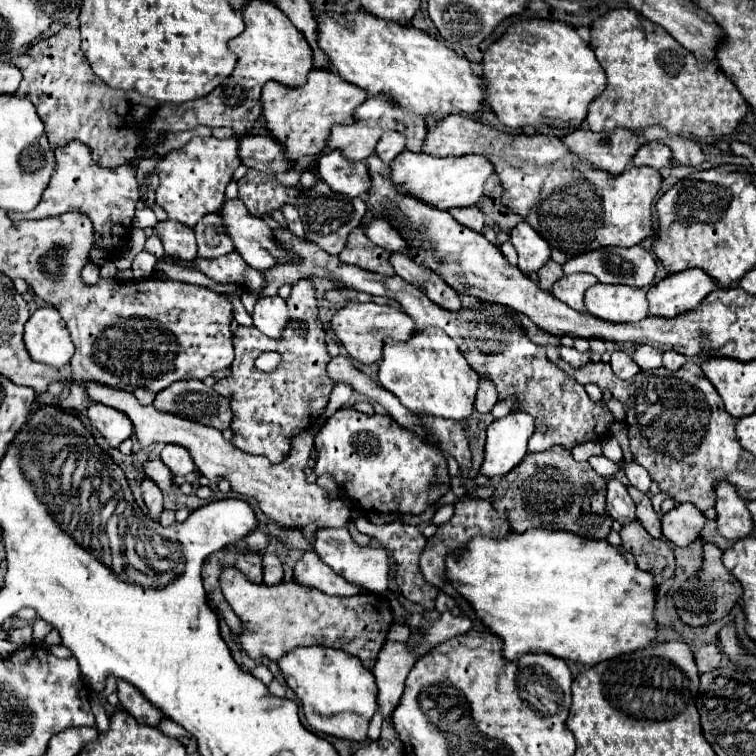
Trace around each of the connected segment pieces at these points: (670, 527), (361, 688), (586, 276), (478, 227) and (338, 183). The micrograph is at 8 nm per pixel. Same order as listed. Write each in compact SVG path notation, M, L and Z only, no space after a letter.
M680 503L662 517L662 533L678 547L690 545L706 525L704 513L692 503Z
M300 647L284 655L278 665L286 683L302 701L310 727L352 741L364 741L368 737L368 723L376 711L378 687L374 675L356 657L332 647Z
M574 273L574 275L564 275L562 279L558 279L552 285L552 293L556 299L564 301L566 305L570 305L572 309L586 313L586 305L584 305L584 293L596 285L596 277L592 277L590 273Z
M460 207L460 209L450 209L450 215L466 225L468 229L474 229L474 231L482 231L484 229L484 213L478 209L478 207Z
M334 149L332 153L322 153L316 159L316 171L328 187L332 187L336 193L346 193L348 197L364 195L370 187L366 163L346 159L340 149Z

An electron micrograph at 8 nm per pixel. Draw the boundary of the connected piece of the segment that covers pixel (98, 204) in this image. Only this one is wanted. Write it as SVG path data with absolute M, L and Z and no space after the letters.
M70 141L64 147L54 149L56 153L56 173L48 189L44 191L42 203L30 213L8 213L12 221L28 221L28 219L44 219L52 215L62 215L72 209L86 211L96 229L96 245L108 251L108 255L116 257L126 251L126 239L130 235L130 221L134 217L136 203L140 199L138 191L138 167L136 165L120 165L116 169L100 167L92 159L92 151L88 145L80 141Z

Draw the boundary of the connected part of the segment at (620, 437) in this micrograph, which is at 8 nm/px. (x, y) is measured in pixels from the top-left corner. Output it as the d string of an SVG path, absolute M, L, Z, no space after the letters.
M614 421L610 427L611 435L620 443L623 450L623 458L627 463L634 463L633 455L630 451L628 428L623 422Z

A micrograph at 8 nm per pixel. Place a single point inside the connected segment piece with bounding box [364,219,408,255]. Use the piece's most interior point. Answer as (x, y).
(379, 232)

